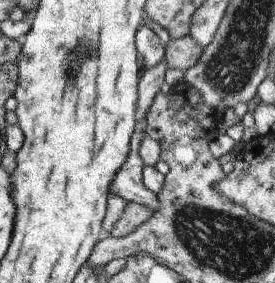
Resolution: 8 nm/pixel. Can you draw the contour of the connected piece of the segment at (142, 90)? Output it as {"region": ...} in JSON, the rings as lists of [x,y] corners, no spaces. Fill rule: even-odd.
{"region":[[[162,59],[156,63],[156,66],[144,70],[143,75],[138,79],[137,84],[137,100],[135,108],[135,116],[142,121],[148,108],[152,104],[154,95],[160,90],[162,82],[164,82],[164,74],[169,66]]]}

